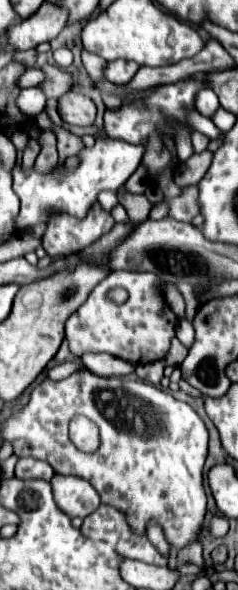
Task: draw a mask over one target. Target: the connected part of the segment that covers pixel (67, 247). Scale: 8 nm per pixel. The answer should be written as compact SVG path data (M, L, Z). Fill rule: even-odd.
M95 203L95 209L83 221L75 221L75 217L51 217L43 235L43 247L49 257L79 253L109 233L113 225L115 219Z

